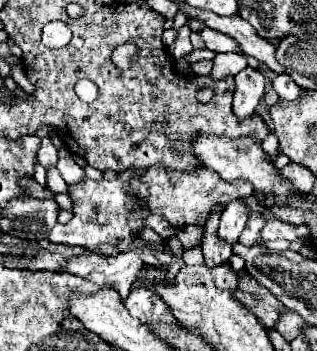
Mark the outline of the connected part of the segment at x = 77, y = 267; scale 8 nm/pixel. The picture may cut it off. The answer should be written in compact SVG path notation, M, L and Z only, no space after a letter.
M144 245L136 251L120 253L120 255L114 255L114 257L98 257L96 253L76 255L60 271L82 277L82 279L92 281L100 287L102 285L112 285L123 301L128 297L128 289L132 287L132 283L142 273L144 263L140 259L140 251L152 253L152 247Z

